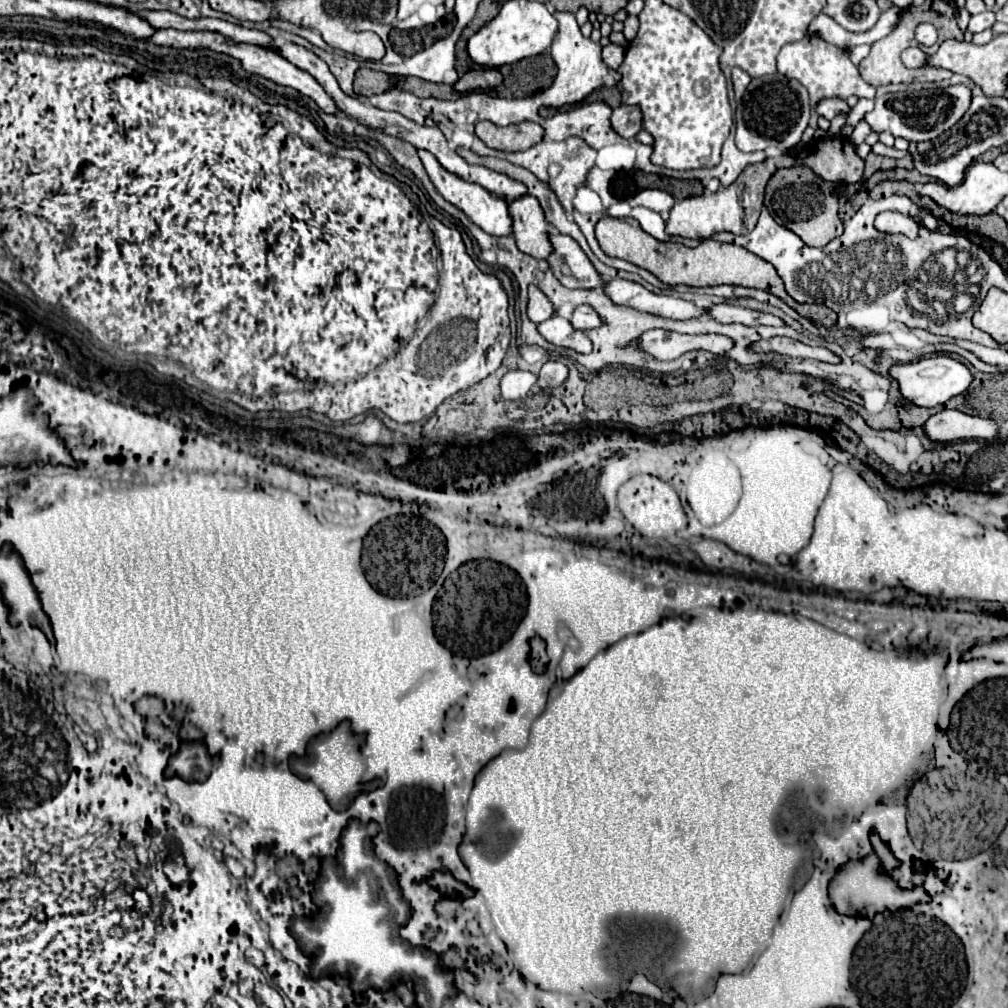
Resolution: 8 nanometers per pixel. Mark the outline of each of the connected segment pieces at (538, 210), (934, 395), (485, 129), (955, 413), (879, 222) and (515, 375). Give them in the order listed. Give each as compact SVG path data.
M526 196L526 200L518 200L518 204L510 204L510 216L514 216L514 238L516 246L534 256L536 260L546 262L554 252L550 242L550 224L544 218L544 210L534 196Z
M938 354L938 356L930 356L930 358L920 358L916 362L908 362L908 364L896 364L890 368L890 376L894 380L898 380L900 384L900 392L906 400L918 404L918 406L942 406L946 404L950 398L964 394L968 390L968 386L972 384L974 376L968 370L966 364L950 358L948 354Z
M484 120L484 122L476 124L476 136L494 150L516 152L516 150L528 150L530 146L538 144L544 136L544 128L536 122L496 126L496 124Z
M940 410L926 424L924 432L934 442L954 442L968 438L992 440L1000 432L1000 424L992 418L966 414L960 410Z
M880 212L876 216L874 226L880 232L888 232L888 234L904 234L908 238L918 236L918 222L900 212Z
M510 370L500 380L500 390L506 400L520 400L524 398L530 388L536 384L536 376L526 370Z

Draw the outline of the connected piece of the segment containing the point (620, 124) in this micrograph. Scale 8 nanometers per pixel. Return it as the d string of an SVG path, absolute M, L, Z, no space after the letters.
M620 104L612 112L612 124L622 138L634 138L642 130L642 112L638 106Z

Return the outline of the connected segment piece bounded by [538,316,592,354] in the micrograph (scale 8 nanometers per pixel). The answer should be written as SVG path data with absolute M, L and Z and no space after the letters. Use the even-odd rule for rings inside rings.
M552 316L550 320L542 322L538 326L540 334L556 344L556 346L564 346L564 348L572 348L576 352L582 352L582 354L590 354L592 352L592 342L590 338L586 336L586 332L582 330L576 330L566 318L562 316Z

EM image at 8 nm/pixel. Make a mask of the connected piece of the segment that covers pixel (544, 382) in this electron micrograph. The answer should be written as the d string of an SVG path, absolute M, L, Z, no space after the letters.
M548 360L548 362L542 366L540 374L538 374L538 386L544 388L544 390L556 388L556 386L560 386L566 378L568 378L568 368L566 368L566 364Z

